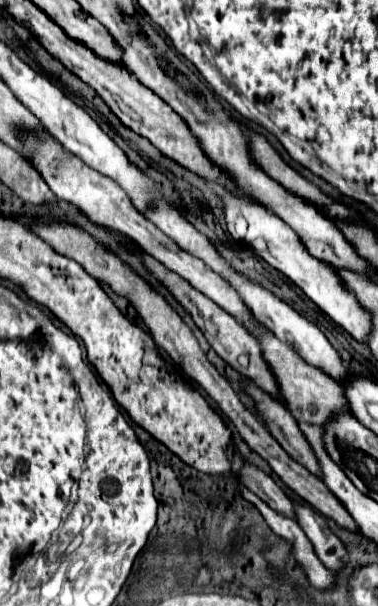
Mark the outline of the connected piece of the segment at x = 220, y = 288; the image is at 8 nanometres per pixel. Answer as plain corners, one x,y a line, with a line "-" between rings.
27,135
25,147
29,151
33,167
39,169
41,177
47,181
49,189
59,199
77,205
85,215
91,217
91,221
101,223
101,225
111,225
113,231
119,231
119,233
127,235
129,239
133,239
143,251
147,251
149,255
153,255
157,261
161,261
167,269
171,269
177,275
181,275
183,279
187,279
193,287
197,287
201,293
205,293
209,299
213,299
225,311
229,311
237,321
243,321
243,325
253,335
257,333
257,327
251,321
249,309
243,305
241,299
237,299
239,297
237,291
233,291
229,285
225,285
225,281
217,279
217,275
213,275
213,271
209,271
205,267
205,263
199,263
197,259
193,259
193,255
189,255
183,249
179,249
179,245
173,239
163,237
163,233
159,233
157,227
151,221
145,221
145,217
133,205
129,205
129,197
121,191
119,185
115,185
115,181
107,181
95,169
85,167
83,161
79,161
73,153
69,153
67,149
63,149
51,137
45,137
45,135

